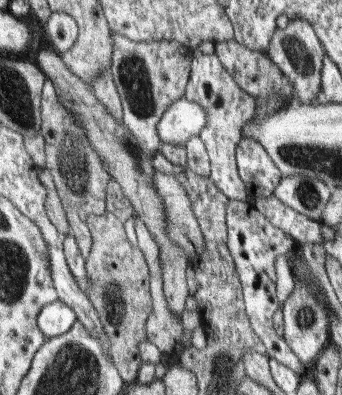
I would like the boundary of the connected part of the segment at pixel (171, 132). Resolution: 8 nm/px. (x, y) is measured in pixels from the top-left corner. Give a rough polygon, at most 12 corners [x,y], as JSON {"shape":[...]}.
{"shape":[[169,103],[156,129],[160,142],[185,144],[208,125],[200,104]]}

